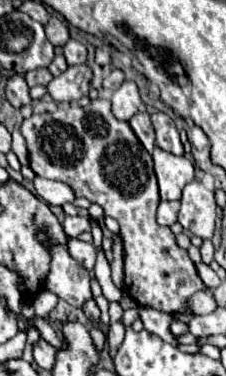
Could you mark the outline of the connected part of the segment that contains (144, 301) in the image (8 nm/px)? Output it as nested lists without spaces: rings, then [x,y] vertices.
[[[97,97],[87,107],[69,105],[69,107],[57,107],[53,113],[31,115],[29,119],[23,121],[21,133],[27,141],[29,167],[35,171],[35,175],[67,183],[75,193],[79,193],[79,197],[87,197],[91,203],[101,205],[105,209],[105,215],[113,217],[119,223],[121,239],[125,247],[125,281],[123,281],[125,293],[133,301],[137,301],[141,307],[153,307],[169,315],[187,313],[189,299],[193,297],[193,293],[207,291],[207,287],[197,275],[197,269],[189,259],[187,251],[175,243],[173,231],[169,227],[161,227],[155,221],[155,211],[159,205],[159,189],[157,189],[153,163],[149,161],[149,155],[141,147],[141,143],[131,141],[137,137],[131,131],[129,123],[119,121],[111,113],[111,103]]]

